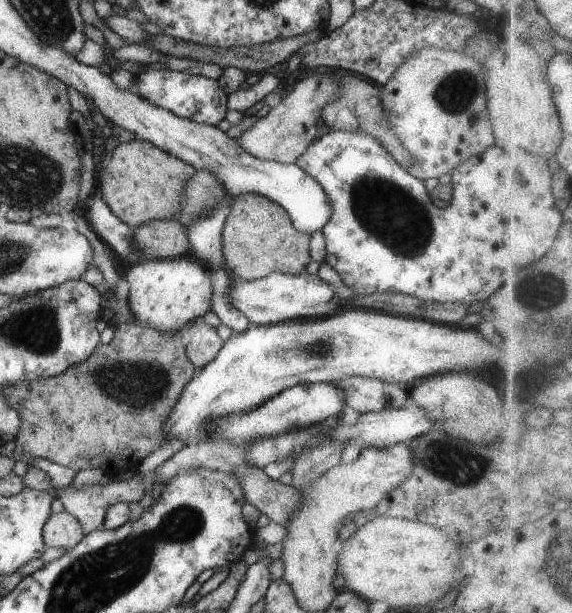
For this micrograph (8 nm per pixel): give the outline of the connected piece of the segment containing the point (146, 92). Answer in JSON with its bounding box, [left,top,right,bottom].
[135,69,229,127]

